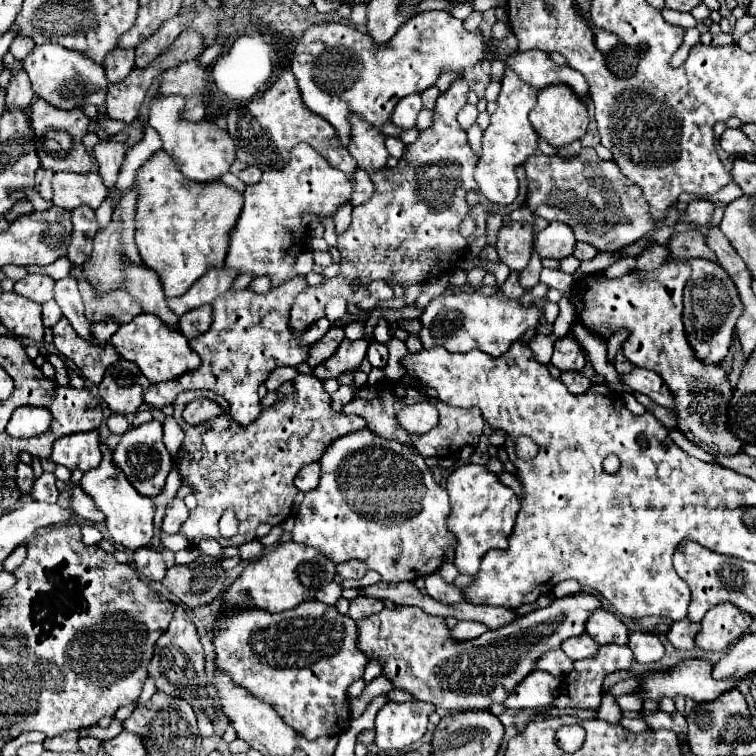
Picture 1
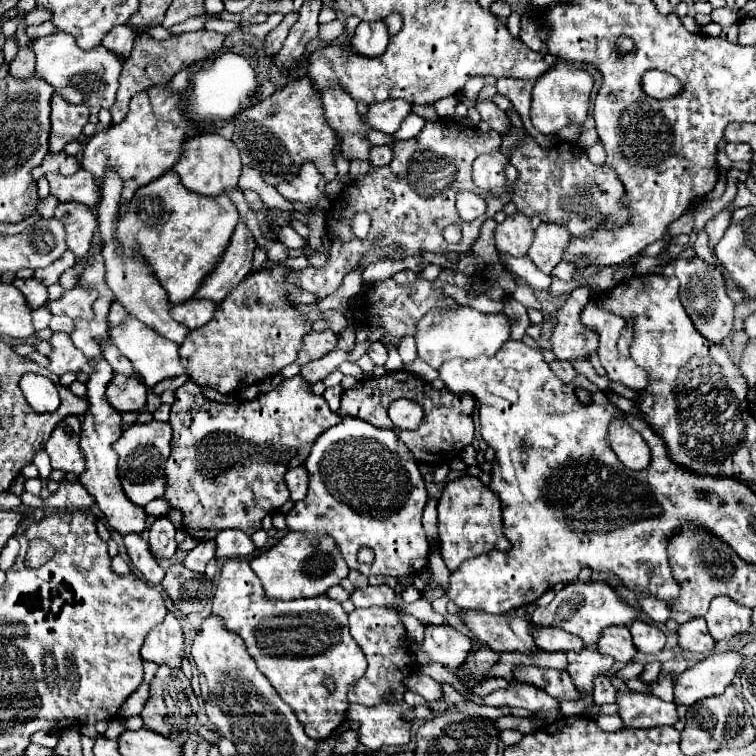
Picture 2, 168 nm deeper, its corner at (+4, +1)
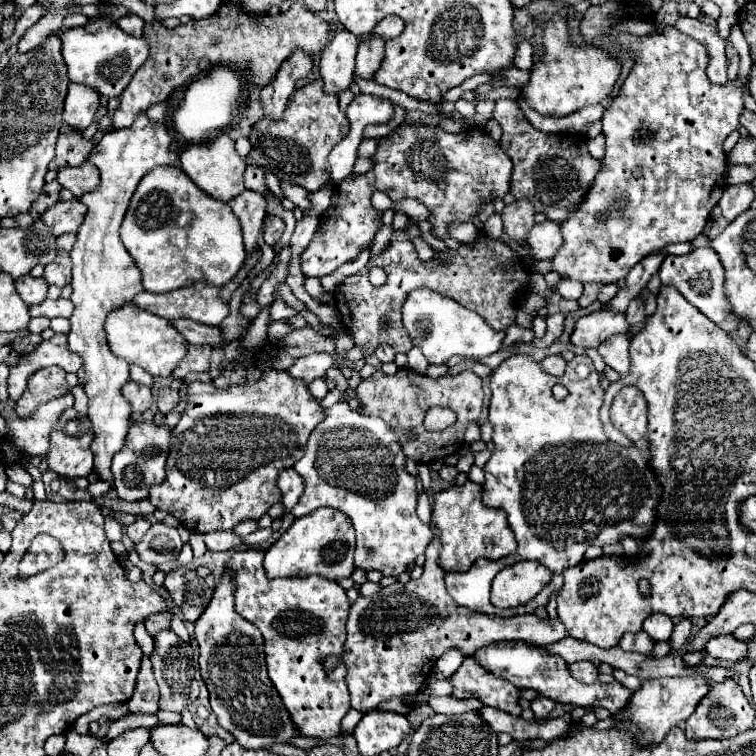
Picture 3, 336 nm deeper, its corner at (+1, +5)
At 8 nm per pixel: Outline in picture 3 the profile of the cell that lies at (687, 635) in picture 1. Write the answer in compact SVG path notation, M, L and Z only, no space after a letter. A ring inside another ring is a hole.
M715 636L709 638L709 642L705 644L705 650L709 652L709 656L713 658L723 658L723 660L741 660L747 654L747 646L745 642L737 640L735 636Z

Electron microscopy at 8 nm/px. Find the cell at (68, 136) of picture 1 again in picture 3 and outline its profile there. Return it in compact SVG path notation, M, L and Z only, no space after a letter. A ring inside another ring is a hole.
M71 84L63 108L63 124L81 132L93 122L97 108L99 108L99 94L95 90L91 90L89 86Z

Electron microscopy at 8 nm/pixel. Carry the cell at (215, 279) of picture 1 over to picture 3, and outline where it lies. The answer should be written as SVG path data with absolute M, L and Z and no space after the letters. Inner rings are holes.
M243 190L239 198L231 198L229 206L243 226L243 244L247 258L251 258L257 252L257 242L259 242L259 232L261 232L267 202L259 192Z

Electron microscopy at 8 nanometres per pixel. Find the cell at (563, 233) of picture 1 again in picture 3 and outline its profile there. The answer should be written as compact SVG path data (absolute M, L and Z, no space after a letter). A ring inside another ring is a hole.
M545 220L541 224L535 224L531 232L527 234L527 246L531 248L531 254L535 260L547 260L553 258L561 246L561 224L553 220Z

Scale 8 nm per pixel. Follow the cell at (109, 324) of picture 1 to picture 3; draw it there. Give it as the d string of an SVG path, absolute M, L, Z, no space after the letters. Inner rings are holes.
M197 282L193 286L187 286L187 288L181 288L181 290L175 290L171 294L151 294L151 292L141 292L133 298L133 304L155 314L155 316L161 316L161 318L167 318L167 320L173 320L173 318L189 318L189 320L195 320L195 322L201 322L201 324L207 324L207 326L219 326L223 322L223 318L227 318L229 314L229 304L219 296L219 286L211 286L211 284L203 284L203 282Z

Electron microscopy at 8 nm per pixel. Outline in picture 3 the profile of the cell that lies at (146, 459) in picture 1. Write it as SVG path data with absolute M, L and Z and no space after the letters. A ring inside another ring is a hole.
M145 420L131 424L125 438L125 446L121 448L121 452L113 456L113 464L111 464L111 472L115 476L115 492L121 500L127 500L127 502L147 500L151 486L163 482L163 478L167 476L165 460L167 460L169 440L171 440L171 428L163 424L145 422Z

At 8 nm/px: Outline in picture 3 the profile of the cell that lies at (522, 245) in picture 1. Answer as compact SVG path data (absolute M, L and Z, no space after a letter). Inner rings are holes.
M521 198L521 200L515 200L513 204L505 206L503 208L503 226L505 226L505 234L509 238L513 238L515 242L525 242L529 230L533 228L533 216L535 216L535 210L531 206L529 200Z

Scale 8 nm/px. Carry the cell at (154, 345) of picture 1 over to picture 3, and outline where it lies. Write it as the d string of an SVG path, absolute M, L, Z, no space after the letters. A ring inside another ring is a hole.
M131 302L107 316L105 332L109 346L111 350L115 350L117 356L141 366L151 376L169 376L183 360L189 346L189 342L169 324L169 320L155 314L147 314L145 310L135 308Z

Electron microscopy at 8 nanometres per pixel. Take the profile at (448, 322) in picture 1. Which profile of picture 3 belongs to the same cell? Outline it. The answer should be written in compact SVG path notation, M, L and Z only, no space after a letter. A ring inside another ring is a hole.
M413 290L405 304L403 304L403 324L413 340L415 346L421 348L429 364L445 364L451 356L465 356L465 358L483 358L489 354L495 354L503 348L505 332L497 332L487 322L457 304L451 298L445 298L431 290Z

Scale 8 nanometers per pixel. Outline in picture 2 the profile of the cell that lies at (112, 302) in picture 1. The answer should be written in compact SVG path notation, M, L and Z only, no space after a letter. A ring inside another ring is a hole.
M78 286L66 290L58 300L50 300L46 308L52 314L66 314L70 318L92 318L92 302L96 294L92 290L80 290Z

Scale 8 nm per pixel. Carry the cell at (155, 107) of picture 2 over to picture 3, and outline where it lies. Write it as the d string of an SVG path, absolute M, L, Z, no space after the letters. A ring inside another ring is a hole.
M143 112L129 128L115 128L105 132L97 146L91 150L89 158L101 172L101 184L95 192L83 194L81 202L89 208L85 222L77 232L77 242L71 250L73 262L73 294L71 302L75 304L77 312L73 310L71 332L69 332L69 348L83 358L85 370L85 392L89 398L89 420L93 424L95 438L91 442L91 450L95 454L93 474L97 480L103 480L113 486L111 476L111 458L115 452L123 448L125 434L131 426L131 406L121 396L123 384L129 380L129 362L115 356L105 338L105 318L125 302L131 302L135 294L143 292L141 274L135 266L133 258L125 250L119 240L119 226L129 208L129 200L139 184L139 180L149 174L157 166L171 166L177 164L179 154L171 150L173 132L167 128L165 122L151 122L149 116Z

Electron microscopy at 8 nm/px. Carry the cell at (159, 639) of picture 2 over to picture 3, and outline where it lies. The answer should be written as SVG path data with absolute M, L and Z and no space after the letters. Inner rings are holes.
M169 612L153 614L151 618L147 618L147 620L145 620L145 628L147 628L147 632L155 638L159 632L163 632L163 630L169 630L169 628L171 628L171 614L169 614Z

